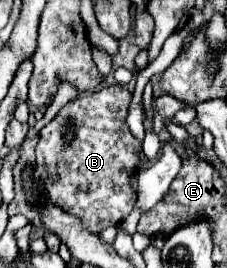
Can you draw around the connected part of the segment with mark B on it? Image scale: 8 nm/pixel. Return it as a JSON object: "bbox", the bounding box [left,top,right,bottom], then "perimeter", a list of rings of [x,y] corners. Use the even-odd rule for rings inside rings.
{"bbox":[36,85,142,233],"perimeter":[[[124,85],[104,87],[94,95],[78,95],[40,131],[36,173],[44,179],[52,203],[82,223],[92,223],[92,233],[124,221],[136,199],[130,177],[136,173],[136,155],[142,147],[126,125],[130,99],[132,93]],[[70,129],[74,139],[66,141]]]}

